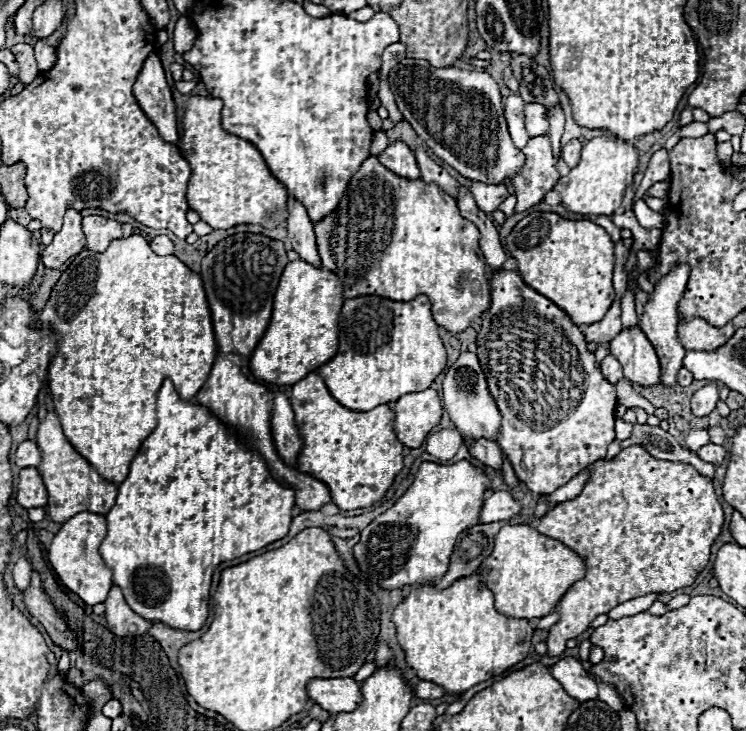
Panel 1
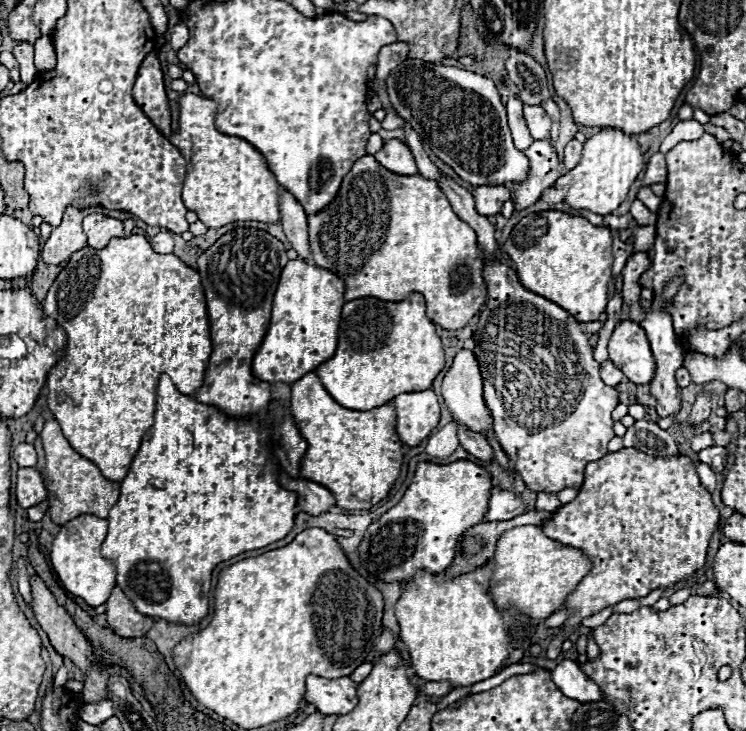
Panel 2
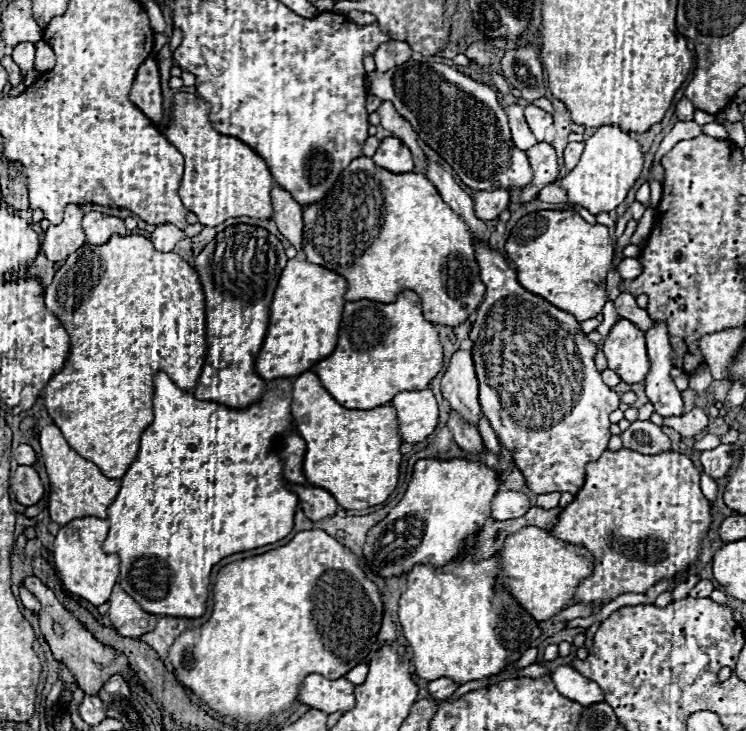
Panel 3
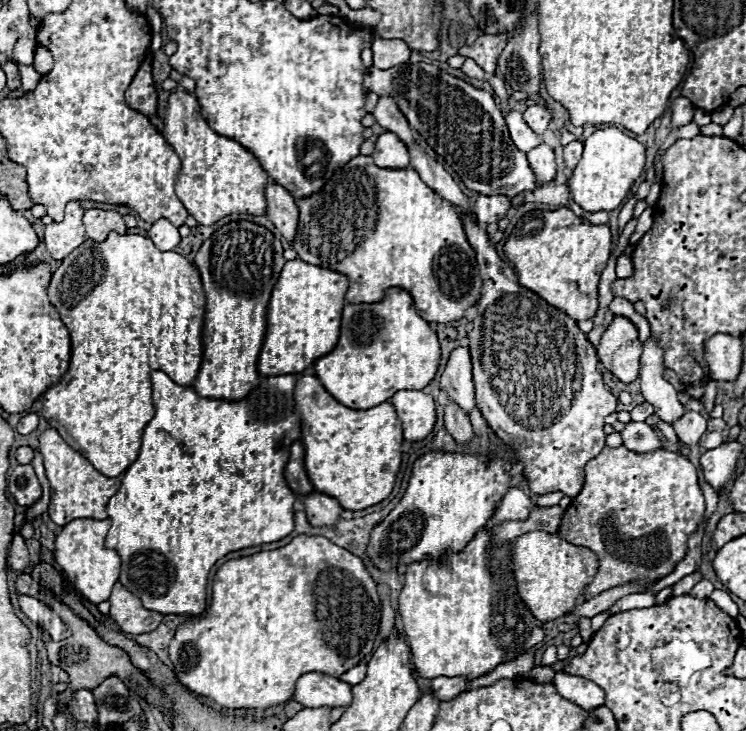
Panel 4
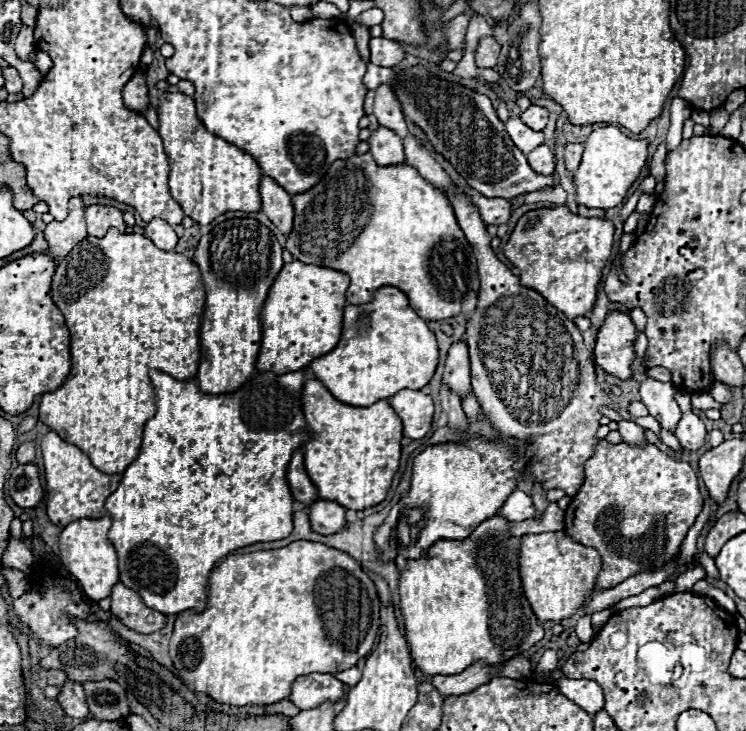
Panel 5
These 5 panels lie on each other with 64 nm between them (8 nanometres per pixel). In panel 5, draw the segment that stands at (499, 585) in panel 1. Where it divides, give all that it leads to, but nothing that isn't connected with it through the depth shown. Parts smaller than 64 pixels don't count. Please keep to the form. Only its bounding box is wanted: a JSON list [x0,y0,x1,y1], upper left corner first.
[518,530,602,622]

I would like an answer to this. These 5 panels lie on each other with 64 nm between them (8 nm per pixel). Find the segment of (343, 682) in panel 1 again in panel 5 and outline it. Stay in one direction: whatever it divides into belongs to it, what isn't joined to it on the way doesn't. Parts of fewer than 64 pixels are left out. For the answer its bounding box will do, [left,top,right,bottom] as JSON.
[290,674,346,710]

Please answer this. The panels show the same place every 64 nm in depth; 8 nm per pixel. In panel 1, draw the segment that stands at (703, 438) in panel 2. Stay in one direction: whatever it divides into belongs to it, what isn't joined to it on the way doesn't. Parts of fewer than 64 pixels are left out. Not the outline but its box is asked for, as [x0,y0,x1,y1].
[686,430,710,452]

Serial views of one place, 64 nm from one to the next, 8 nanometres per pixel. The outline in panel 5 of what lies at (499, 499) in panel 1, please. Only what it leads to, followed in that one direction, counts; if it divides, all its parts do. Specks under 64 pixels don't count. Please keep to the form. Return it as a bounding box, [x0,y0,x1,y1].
[498,490,534,520]

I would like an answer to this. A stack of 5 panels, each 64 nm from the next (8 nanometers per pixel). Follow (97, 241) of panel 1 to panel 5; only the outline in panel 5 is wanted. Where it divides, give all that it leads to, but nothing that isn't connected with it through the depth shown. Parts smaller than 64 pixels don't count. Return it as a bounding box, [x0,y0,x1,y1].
[84,206,126,238]

